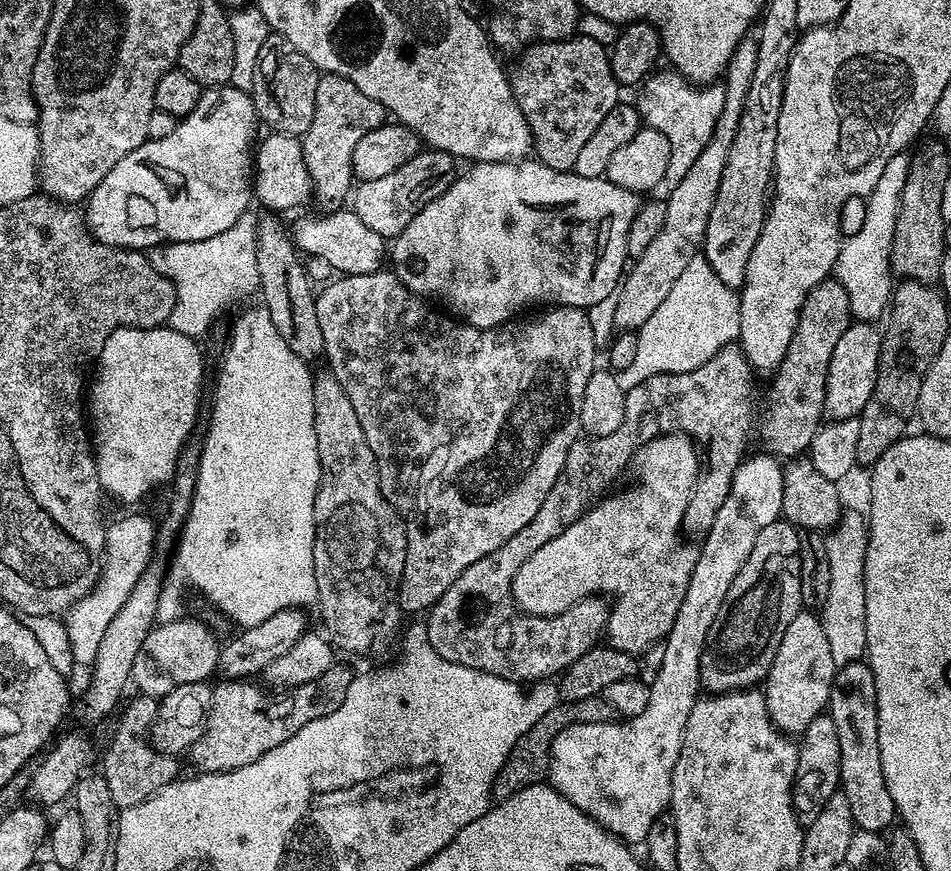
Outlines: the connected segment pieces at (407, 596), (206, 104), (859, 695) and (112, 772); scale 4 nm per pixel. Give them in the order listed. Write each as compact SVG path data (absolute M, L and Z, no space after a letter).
M381 270L374 274L341 275L333 284L319 289L316 297L318 310L318 326L322 326L322 342L324 356L328 360L327 367L332 377L346 392L346 398L354 406L354 414L358 414L358 423L370 445L371 453L376 460L376 473L379 476L379 488L393 508L400 513L406 534L406 562L400 575L398 596L407 602L415 596L421 596L425 605L431 606L466 570L466 566L474 566L478 558L486 558L498 546L502 546L534 514L538 514L538 506L546 502L546 494L550 494L550 486L558 482L558 474L562 474L562 466L566 462L566 454L574 442L581 439L580 411L582 410L582 394L586 394L586 382L590 382L590 374L597 371L596 364L596 332L592 329L592 320L583 308L565 308L552 306L541 316L532 316L529 320L513 318L506 324L496 328L476 328L451 315L443 316L435 307L429 306L415 292L411 292L392 270Z
M231 86L203 89L198 106L177 123L174 134L161 140L145 140L138 150L130 150L130 154L98 182L86 201L88 231L106 246L151 250L165 244L214 238L214 234L230 230L230 226L249 211L251 204L248 203L254 200L256 128L258 117L249 93Z
M864 660L839 665L830 690L827 715L838 729L840 751L840 787L846 802L850 802L853 825L862 831L883 833L897 819L894 798L886 790L882 774L882 750L878 750L878 698L872 667Z
M136 694L133 697L132 701L129 699L123 705L119 713L120 721L112 732L112 745L104 752L102 775L110 786L110 794L119 809L138 806L138 802L146 802L146 798L162 790L162 786L166 786L178 776L177 757L167 756L152 747L152 728L156 725L158 711L157 697L143 694Z

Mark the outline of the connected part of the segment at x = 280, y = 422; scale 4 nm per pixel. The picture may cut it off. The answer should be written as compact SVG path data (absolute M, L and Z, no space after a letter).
M263 306L252 308L249 312L244 312L236 320L236 325L232 328L232 337L228 340L228 353L224 356L224 361L220 364L220 373L216 376L216 397L212 400L212 417L208 420L208 433L204 436L204 444L200 449L200 465L196 468L196 485L194 486L194 494L192 495L192 505L188 511L188 517L184 520L184 527L180 529L180 535L177 539L174 551L171 553L172 565L169 563L166 568L166 579L164 588L160 592L160 601L158 602L158 610L156 611L157 621L161 624L166 622L174 622L181 619L185 615L184 612L184 588L197 588L214 607L220 612L225 612L234 623L240 624L241 629L253 628L262 622L266 622L266 618L270 618L272 614L278 614L287 608L295 608L297 610L307 609L307 604L310 606L316 604L316 583L314 582L314 556L312 550L314 548L314 498L318 494L318 486L320 485L320 463L318 462L318 434L314 434L314 390L312 389L312 381L314 372L311 372L309 365L302 358L298 358L294 354L294 350L290 350L290 346L286 346L286 342L282 338L282 334L272 331L272 323L270 322L270 314L268 309Z

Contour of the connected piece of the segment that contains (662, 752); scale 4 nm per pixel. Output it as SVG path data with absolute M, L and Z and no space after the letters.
M760 450L757 456L745 455L741 460L738 470L732 475L730 494L726 494L726 502L722 502L722 510L718 510L718 518L714 518L714 526L710 526L710 530L702 537L690 586L682 598L682 606L678 610L674 626L663 639L666 656L662 668L650 680L650 706L646 706L642 714L629 716L619 722L571 724L566 726L566 730L562 730L562 734L558 734L558 738L554 738L547 783L570 802L574 802L578 810L594 818L611 836L618 837L629 846L643 845L646 834L650 834L650 822L669 811L672 802L672 775L678 762L678 754L682 750L686 718L690 718L690 710L694 710L702 692L700 663L708 631L710 626L714 626L718 610L722 610L722 602L726 598L726 590L730 590L730 582L738 578L738 570L742 570L746 558L750 558L750 550L754 550L754 541L758 539L758 534L762 534L762 530L766 530L770 522L781 519L783 485L784 470L781 461L767 451Z

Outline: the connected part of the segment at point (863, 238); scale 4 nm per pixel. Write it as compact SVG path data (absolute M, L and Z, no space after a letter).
M901 154L886 162L886 170L882 170L882 178L872 186L866 197L868 205L864 208L864 221L860 229L852 237L845 239L840 245L840 253L834 269L835 279L842 282L846 290L846 298L850 298L850 310L853 317L860 322L876 322L885 315L889 307L894 287L892 271L892 239L896 215L900 209L902 186L906 182L906 174L910 163L909 157Z

